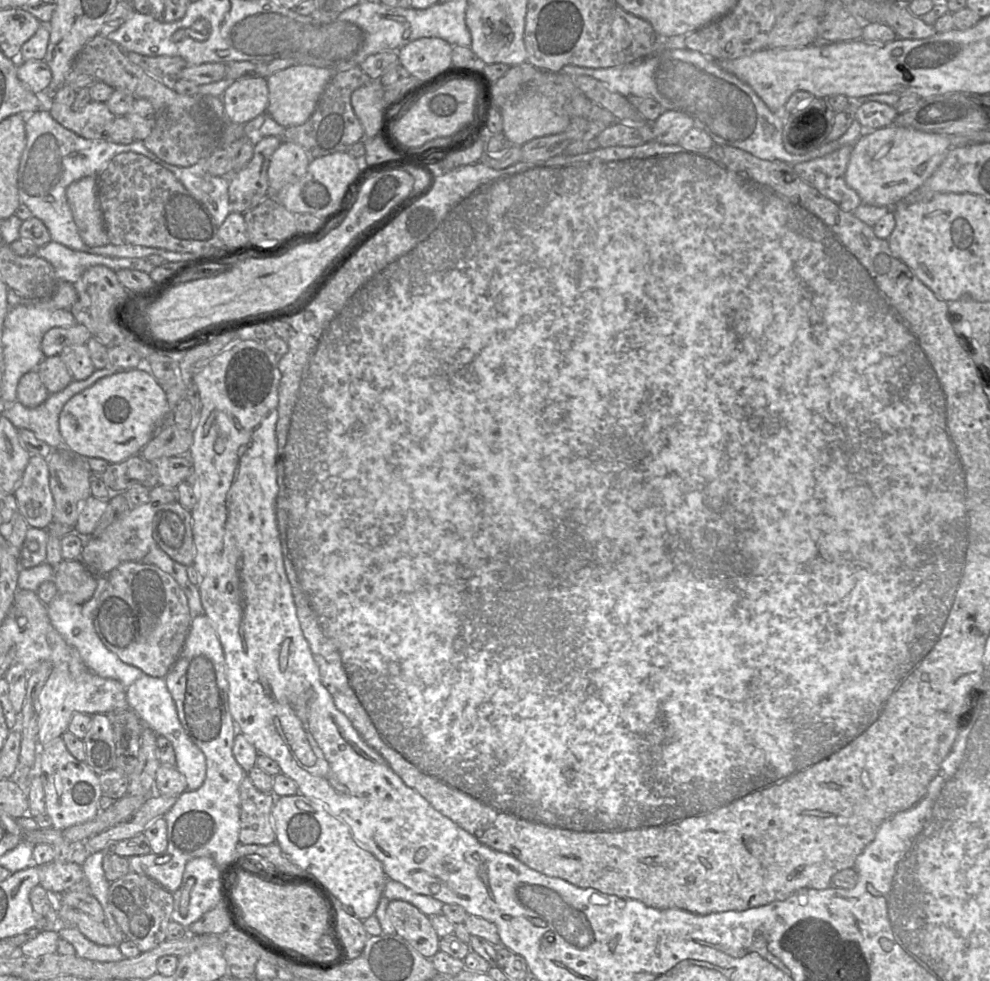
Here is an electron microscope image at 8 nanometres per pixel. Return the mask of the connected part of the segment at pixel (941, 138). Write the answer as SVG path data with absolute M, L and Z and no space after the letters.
M890 125L864 134L853 145L845 173L847 185L860 196L862 203L875 207L895 207L918 190L936 171L951 149L949 136L918 131L913 128Z

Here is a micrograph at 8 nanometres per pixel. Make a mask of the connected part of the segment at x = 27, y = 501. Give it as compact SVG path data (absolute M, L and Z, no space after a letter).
M31 456L23 473L21 483L14 492L18 508L30 527L45 529L54 521L54 498L50 489L49 465L47 458Z

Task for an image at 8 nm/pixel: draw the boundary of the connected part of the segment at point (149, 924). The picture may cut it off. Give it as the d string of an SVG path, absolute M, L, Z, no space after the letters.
M130 871L110 884L108 904L117 925L141 952L152 950L166 941L174 900L172 893L155 880Z

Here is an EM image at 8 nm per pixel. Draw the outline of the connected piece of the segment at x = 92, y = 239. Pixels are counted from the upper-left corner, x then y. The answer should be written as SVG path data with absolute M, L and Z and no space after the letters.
M86 176L71 183L66 189L66 198L82 241L90 247L109 244L98 198L97 176Z

